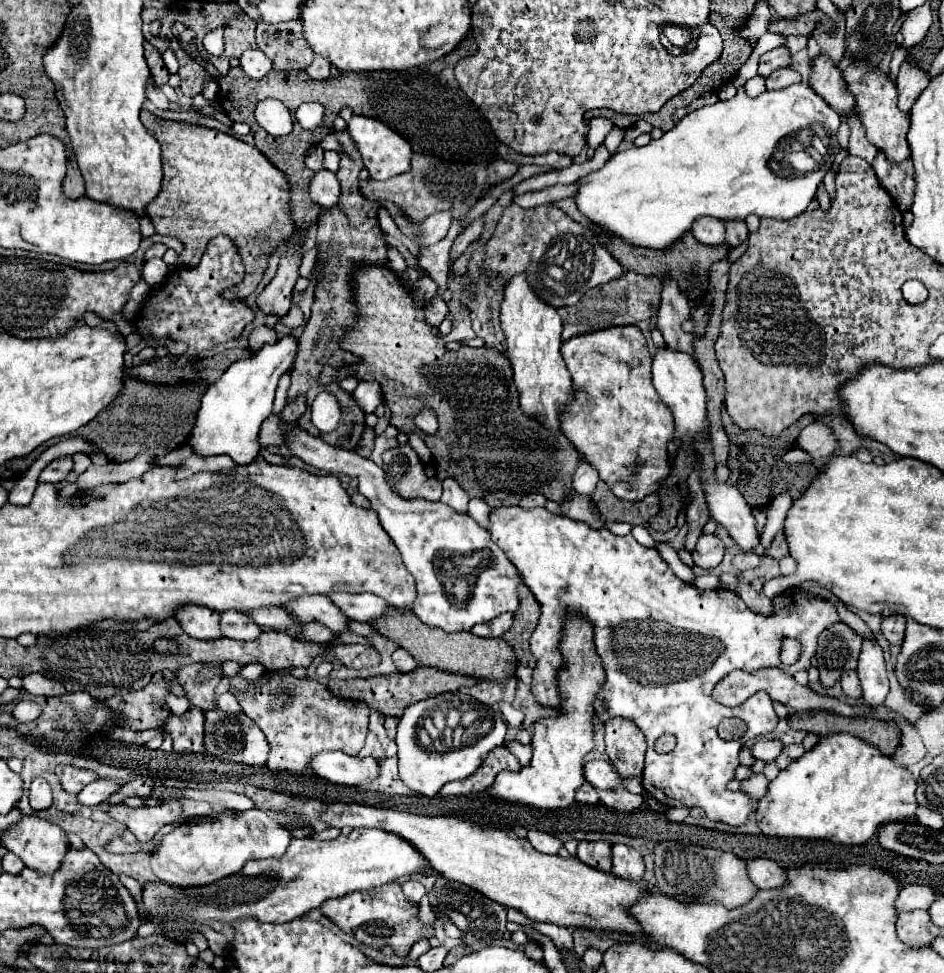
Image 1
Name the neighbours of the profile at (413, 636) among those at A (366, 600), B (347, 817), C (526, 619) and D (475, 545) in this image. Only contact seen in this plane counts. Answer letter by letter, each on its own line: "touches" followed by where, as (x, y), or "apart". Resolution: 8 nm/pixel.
A: touches (382, 615)
B: apart
C: touches (512, 648)
D: touches (435, 626)

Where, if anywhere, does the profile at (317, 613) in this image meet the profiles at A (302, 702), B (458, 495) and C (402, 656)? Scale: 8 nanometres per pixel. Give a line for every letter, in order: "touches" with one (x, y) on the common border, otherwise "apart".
A: apart
B: apart
C: apart

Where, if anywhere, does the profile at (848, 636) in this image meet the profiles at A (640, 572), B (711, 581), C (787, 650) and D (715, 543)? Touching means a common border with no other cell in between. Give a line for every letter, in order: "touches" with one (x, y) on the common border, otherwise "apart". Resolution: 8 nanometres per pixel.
A: touches (821, 632)
B: apart
C: apart
D: apart

